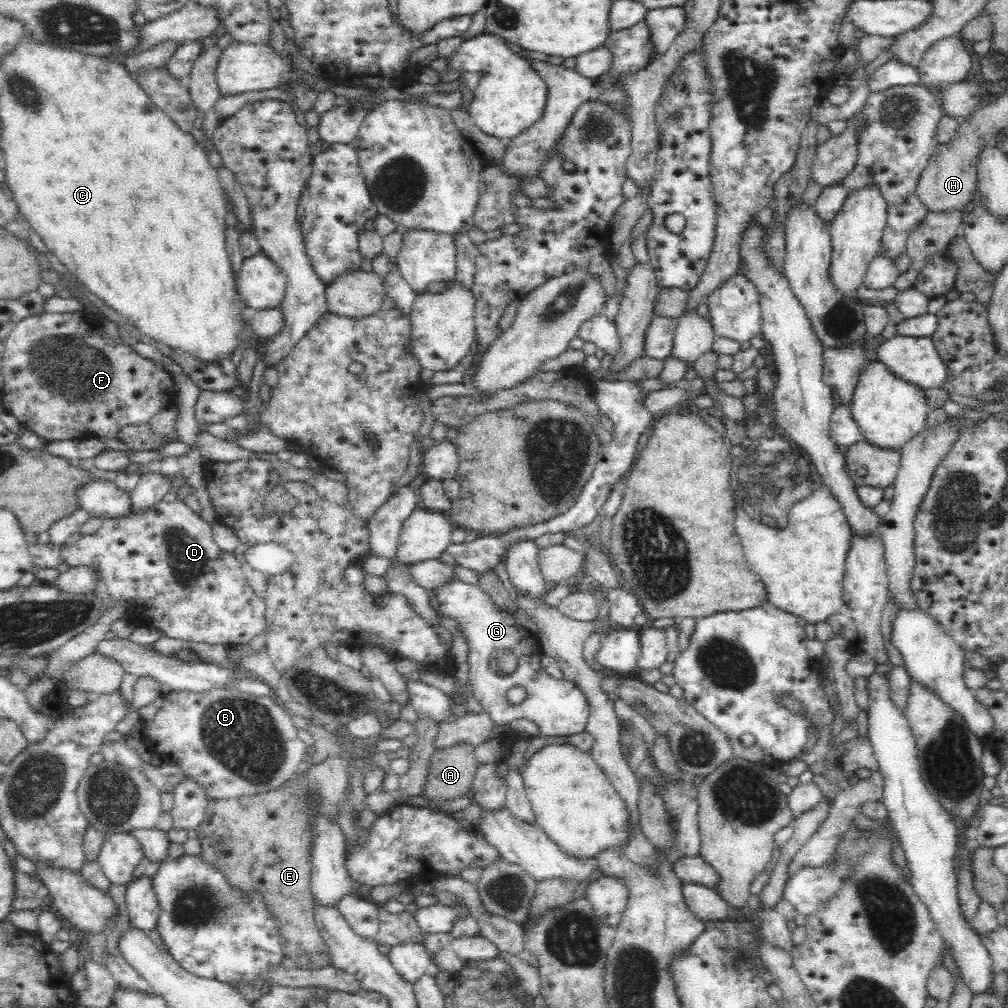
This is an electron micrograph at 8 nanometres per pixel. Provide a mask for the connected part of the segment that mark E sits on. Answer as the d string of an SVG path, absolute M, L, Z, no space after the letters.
M340 756L326 758L320 764L306 768L304 772L293 774L286 784L278 789L268 789L264 793L240 797L210 800L203 821L196 826L196 836L201 850L199 855L210 865L222 870L228 883L244 893L260 893L268 912L276 917L279 938L284 944L286 961L290 966L301 970L317 970L331 965L326 941L320 934L314 918L313 894L311 893L312 848L314 848L314 829L312 820L316 816L327 818L339 824L342 802L346 800L350 786L350 762Z

